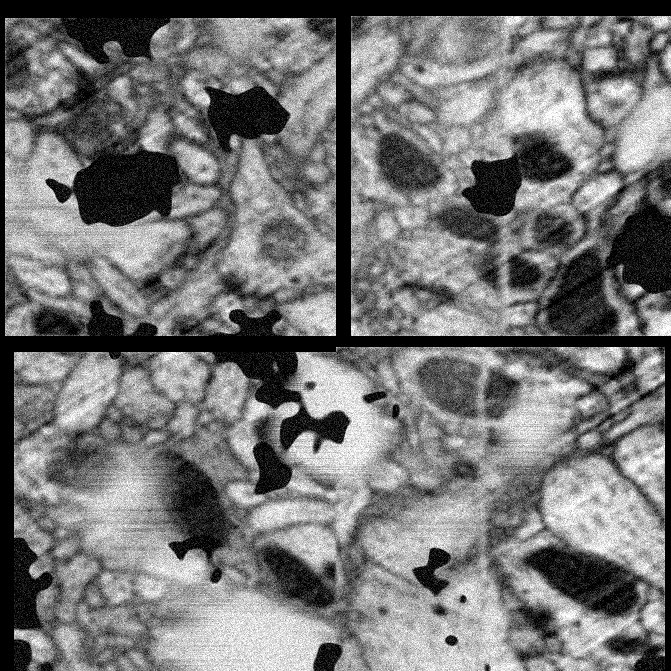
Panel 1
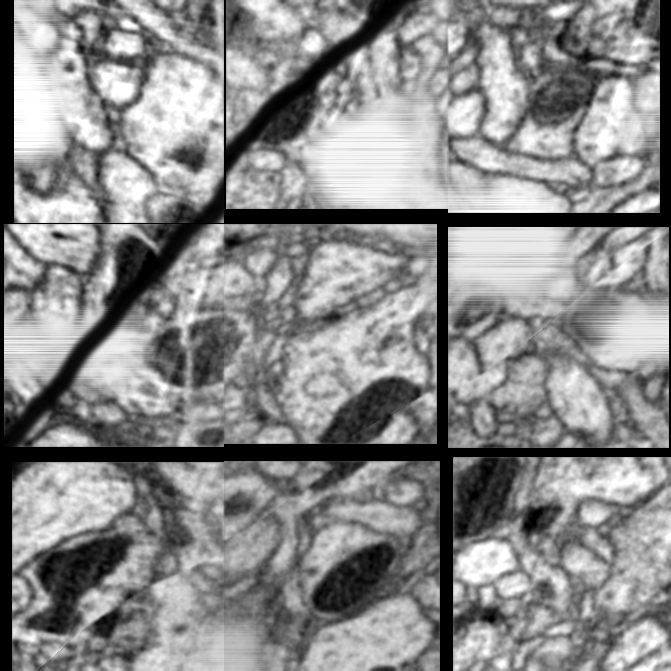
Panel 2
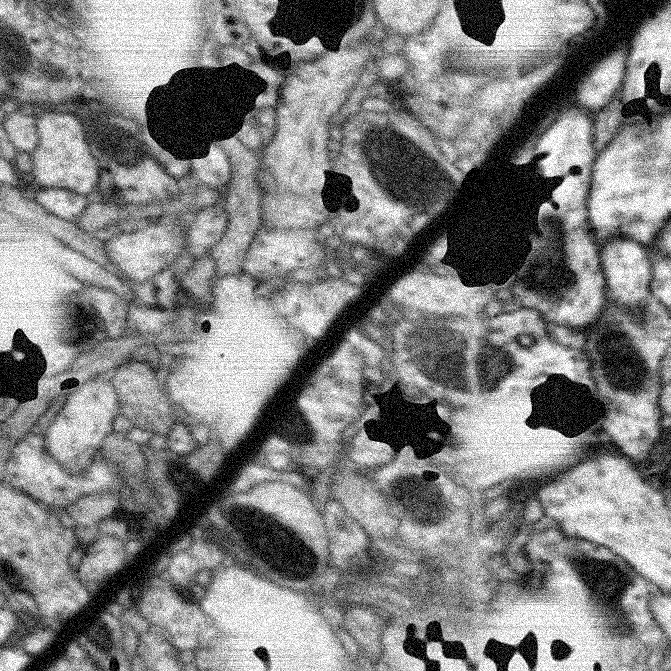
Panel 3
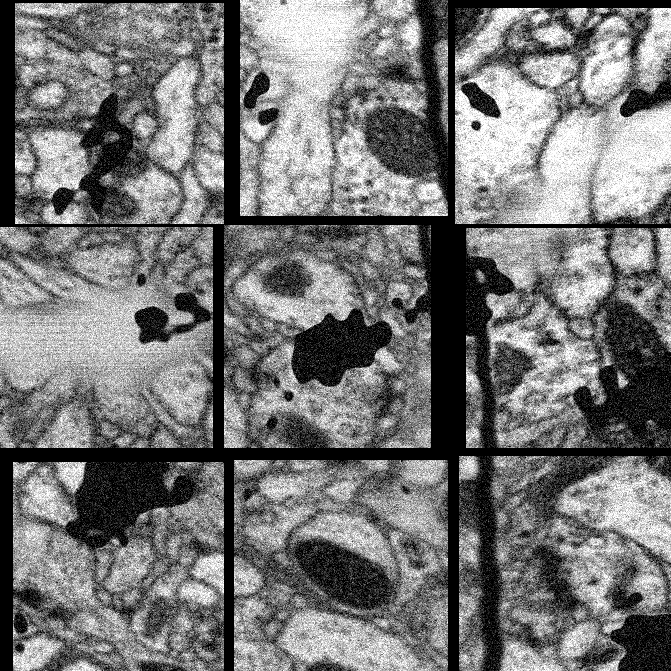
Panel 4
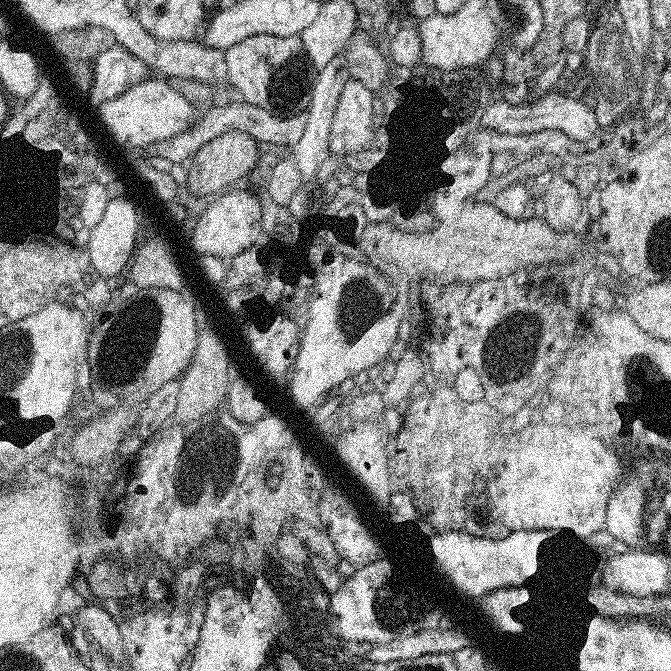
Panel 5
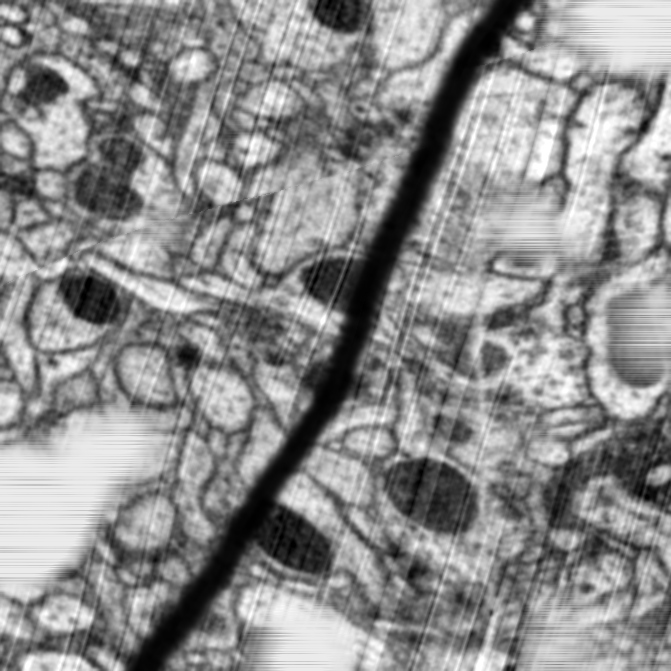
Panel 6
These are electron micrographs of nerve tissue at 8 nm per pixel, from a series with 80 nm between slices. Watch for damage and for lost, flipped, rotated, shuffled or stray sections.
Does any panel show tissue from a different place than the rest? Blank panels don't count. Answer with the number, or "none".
none

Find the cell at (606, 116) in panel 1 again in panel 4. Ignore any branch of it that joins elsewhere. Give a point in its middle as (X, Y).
(553, 71)

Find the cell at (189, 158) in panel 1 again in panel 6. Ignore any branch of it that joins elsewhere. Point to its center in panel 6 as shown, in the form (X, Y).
(220, 184)

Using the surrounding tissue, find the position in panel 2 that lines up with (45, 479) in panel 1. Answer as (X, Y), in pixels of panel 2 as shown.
(625, 477)

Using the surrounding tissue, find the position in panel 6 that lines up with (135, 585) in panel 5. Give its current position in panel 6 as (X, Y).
(537, 587)

